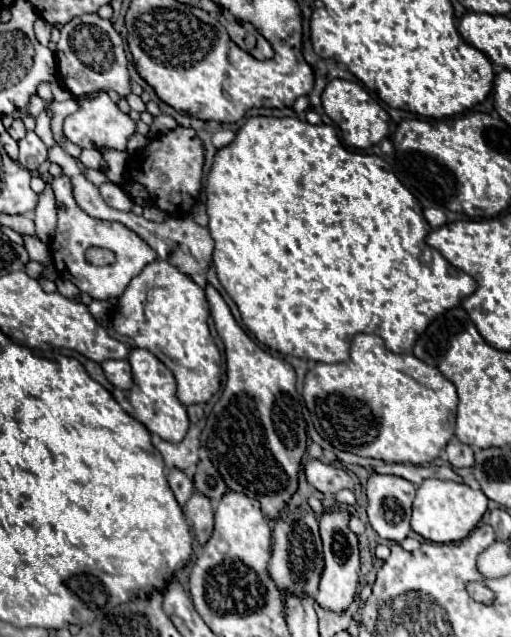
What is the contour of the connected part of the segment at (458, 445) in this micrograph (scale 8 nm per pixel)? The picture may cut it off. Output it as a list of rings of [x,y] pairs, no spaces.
[[[450,440],[446,444],[446,454],[448,454],[448,460],[454,468],[462,468],[462,466],[472,466],[474,462],[474,452],[470,446],[464,446],[462,442],[458,440]]]

